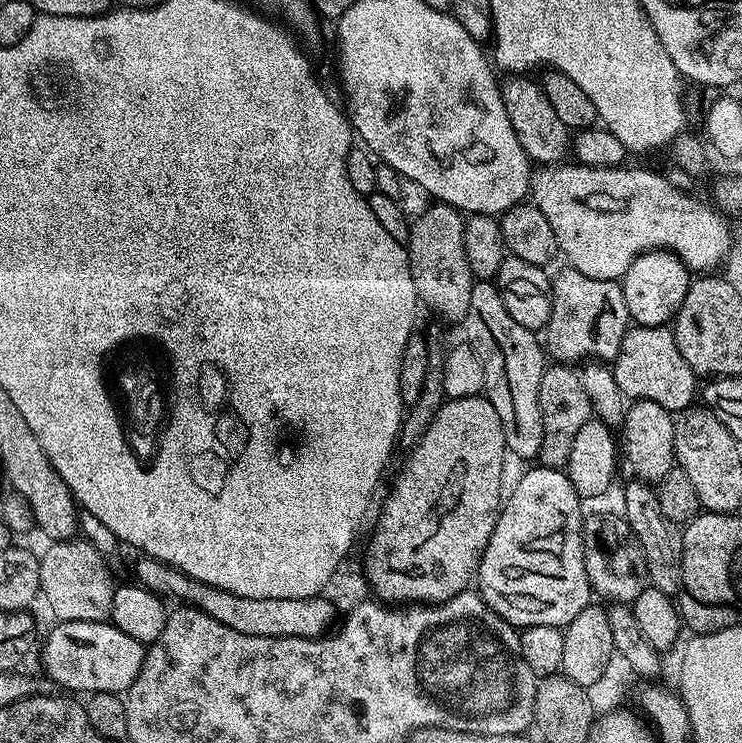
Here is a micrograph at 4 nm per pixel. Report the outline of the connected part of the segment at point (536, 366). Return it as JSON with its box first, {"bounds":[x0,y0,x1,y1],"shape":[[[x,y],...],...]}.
{"bounds":[462,280,546,461],"shape":[[[490,280],[475,281],[473,290],[470,291],[470,310],[466,310],[462,327],[464,327],[463,339],[474,350],[474,354],[478,354],[478,362],[482,362],[483,395],[487,396],[494,410],[498,410],[498,422],[502,422],[505,449],[511,455],[513,452],[520,460],[535,461],[542,450],[542,438],[544,437],[544,419],[538,402],[538,390],[542,386],[542,374],[546,367],[545,349],[542,347],[541,337],[531,332],[526,326],[518,326],[518,322],[510,318],[502,302],[502,294],[496,289],[495,283]]]}

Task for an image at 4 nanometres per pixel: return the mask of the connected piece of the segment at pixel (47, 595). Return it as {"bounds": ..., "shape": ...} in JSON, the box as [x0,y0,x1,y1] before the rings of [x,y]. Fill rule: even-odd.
{"bounds":[40,538,117,622],"shape":[[[83,538],[58,540],[47,545],[49,548],[40,556],[40,591],[42,600],[63,622],[107,621],[112,615],[114,590],[117,581],[112,581],[109,561],[89,541]]]}

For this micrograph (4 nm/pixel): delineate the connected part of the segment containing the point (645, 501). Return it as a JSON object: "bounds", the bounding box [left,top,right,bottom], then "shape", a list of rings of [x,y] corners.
{"bounds":[624,478,683,597],"shape":[[[639,478],[629,481],[624,488],[624,520],[636,535],[634,540],[642,553],[642,567],[646,573],[647,583],[662,590],[662,594],[675,597],[682,588],[683,531],[659,511],[659,498],[651,483]]]}

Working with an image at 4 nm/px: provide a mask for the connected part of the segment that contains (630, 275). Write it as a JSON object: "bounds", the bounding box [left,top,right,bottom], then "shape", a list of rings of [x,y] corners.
{"bounds":[622,250,690,326],"shape":[[[667,250],[647,252],[626,270],[622,287],[626,298],[626,310],[631,323],[636,326],[664,326],[675,317],[686,298],[690,283],[690,270],[676,255]]]}

